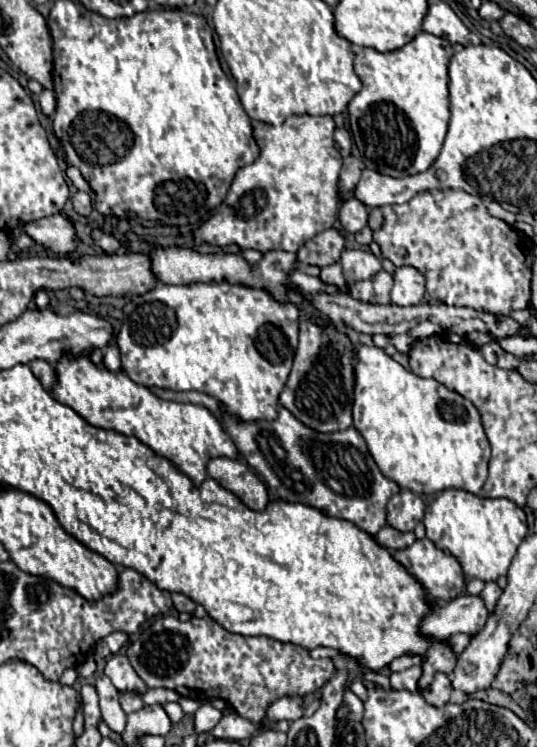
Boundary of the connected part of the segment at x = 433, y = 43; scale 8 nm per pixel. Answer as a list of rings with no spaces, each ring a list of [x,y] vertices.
[[[421,32],[407,46],[381,54],[373,48],[363,48],[355,56],[355,72],[363,82],[361,92],[349,102],[349,126],[351,136],[359,148],[359,154],[367,168],[393,178],[415,176],[427,172],[437,160],[449,124],[449,60],[453,46],[429,32]]]

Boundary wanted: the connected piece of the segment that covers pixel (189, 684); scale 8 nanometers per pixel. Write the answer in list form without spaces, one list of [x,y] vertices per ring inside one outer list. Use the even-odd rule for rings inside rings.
[[[173,616],[157,618],[129,642],[125,656],[147,688],[169,688],[195,700],[223,698],[235,712],[263,728],[271,726],[267,724],[269,704],[283,696],[305,698],[321,690],[335,672],[329,658],[313,660],[305,648],[281,644],[267,636],[231,634],[209,616],[193,616],[189,622]]]

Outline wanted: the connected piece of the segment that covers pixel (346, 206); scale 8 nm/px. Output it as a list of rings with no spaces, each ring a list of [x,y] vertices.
[[[355,196],[343,200],[339,208],[339,222],[345,232],[359,232],[363,226],[367,226],[367,206],[363,206]]]

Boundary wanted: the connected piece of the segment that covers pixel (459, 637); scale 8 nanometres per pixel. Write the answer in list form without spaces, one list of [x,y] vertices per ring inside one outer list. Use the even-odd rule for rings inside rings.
[[[455,634],[453,638],[449,638],[449,644],[453,646],[455,654],[461,654],[469,646],[469,640],[471,640],[469,634]]]

